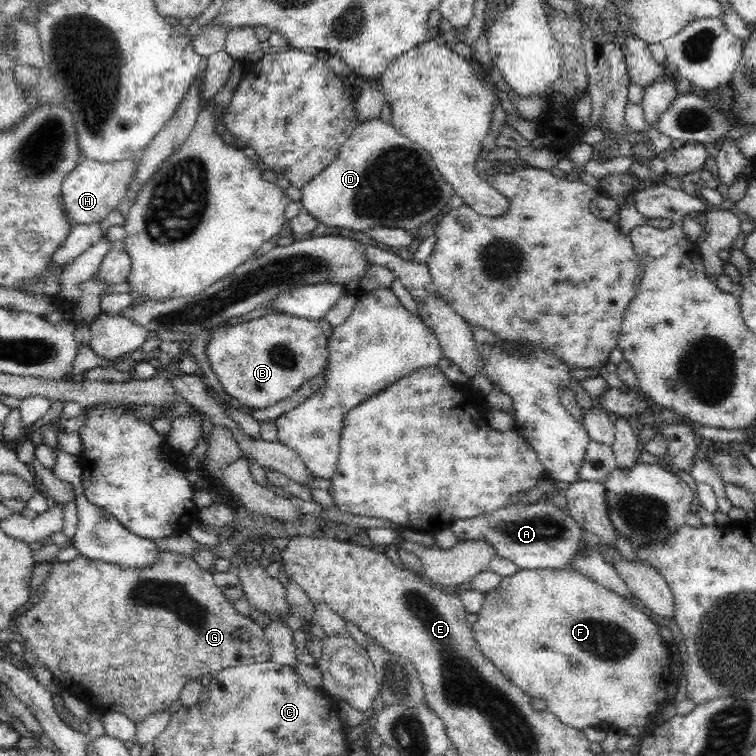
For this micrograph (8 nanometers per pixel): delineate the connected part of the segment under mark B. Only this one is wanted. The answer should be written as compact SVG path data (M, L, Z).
M271 312L239 325L226 325L213 329L206 344L205 354L224 394L232 398L232 404L244 408L244 411L250 415L287 400L308 380L312 380L325 369L328 358L327 340L319 323L284 312Z

